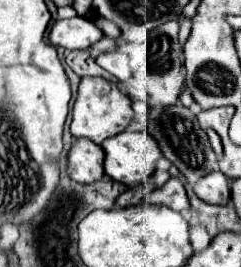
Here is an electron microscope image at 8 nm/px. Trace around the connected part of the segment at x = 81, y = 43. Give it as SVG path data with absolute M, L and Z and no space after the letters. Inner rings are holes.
M73 17L73 19L59 19L51 33L49 41L55 47L63 49L89 49L93 43L97 43L103 37L103 31L85 17Z

